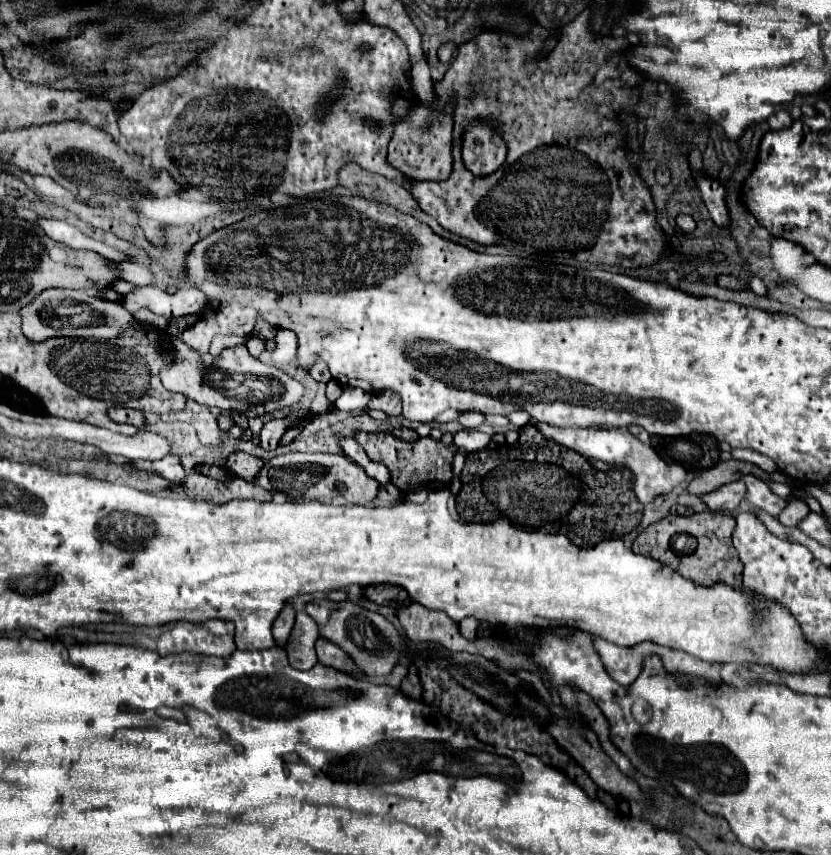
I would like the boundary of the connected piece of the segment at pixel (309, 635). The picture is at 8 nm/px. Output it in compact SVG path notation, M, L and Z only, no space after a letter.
M302 611L296 615L296 625L290 633L286 651L288 651L288 661L296 669L312 669L318 659L314 651L314 643L318 639L318 627L316 623Z

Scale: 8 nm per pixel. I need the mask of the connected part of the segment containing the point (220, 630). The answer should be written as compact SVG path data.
M178 621L172 629L164 631L158 639L158 653L198 653L198 655L216 655L228 657L236 651L234 633L230 623L224 621L206 621L206 623L184 623Z

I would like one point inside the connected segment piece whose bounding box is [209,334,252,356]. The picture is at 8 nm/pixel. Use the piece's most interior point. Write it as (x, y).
(220, 342)

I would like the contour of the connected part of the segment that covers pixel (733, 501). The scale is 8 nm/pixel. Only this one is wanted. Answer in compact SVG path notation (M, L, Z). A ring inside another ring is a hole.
M734 481L728 485L722 485L720 489L704 495L704 503L712 511L732 511L740 505L740 501L746 497L746 485L744 481Z

